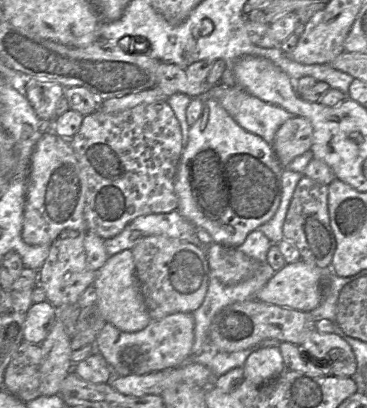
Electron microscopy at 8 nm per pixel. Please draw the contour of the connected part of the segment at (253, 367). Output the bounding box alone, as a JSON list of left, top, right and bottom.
[244,346,288,385]

